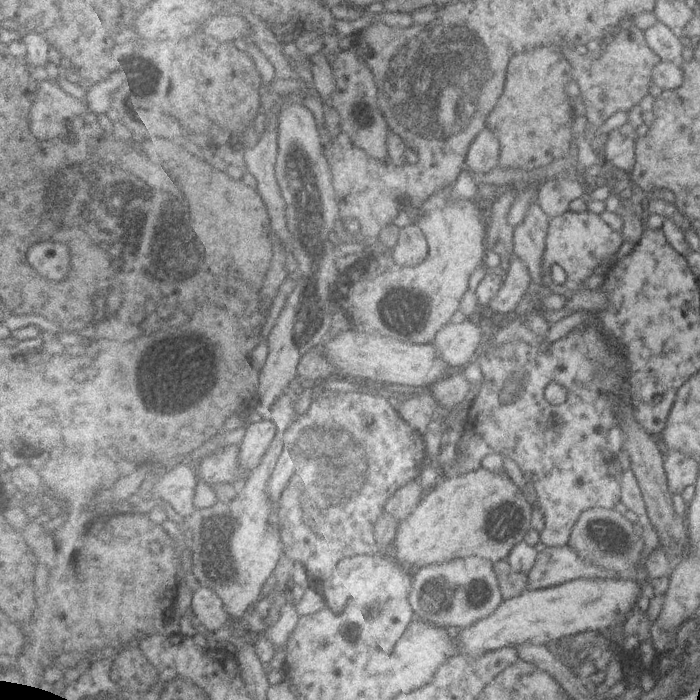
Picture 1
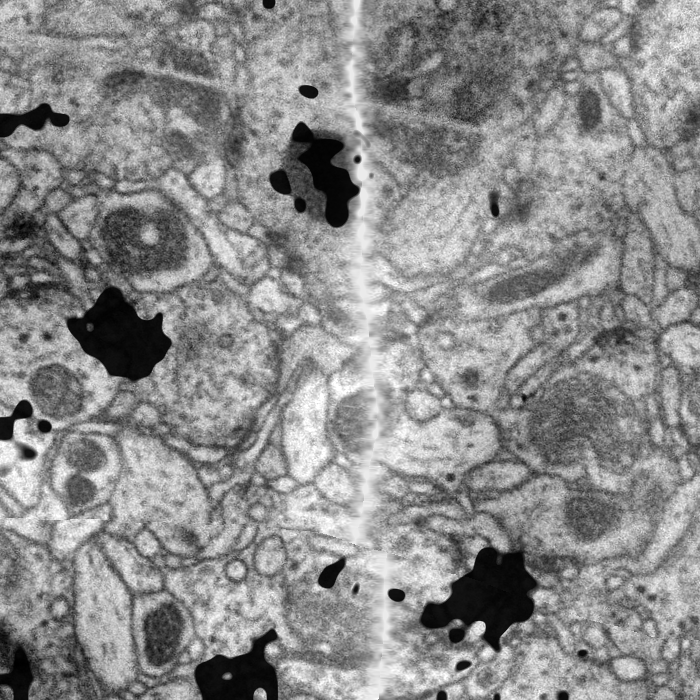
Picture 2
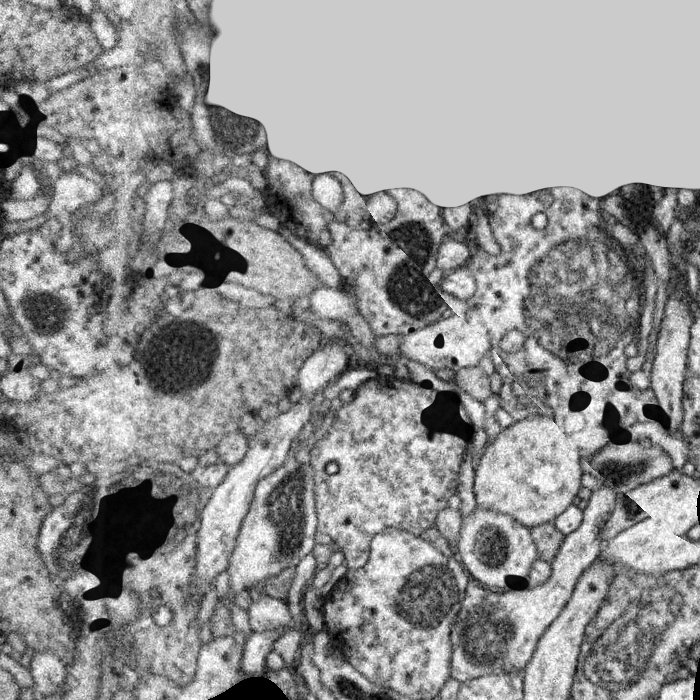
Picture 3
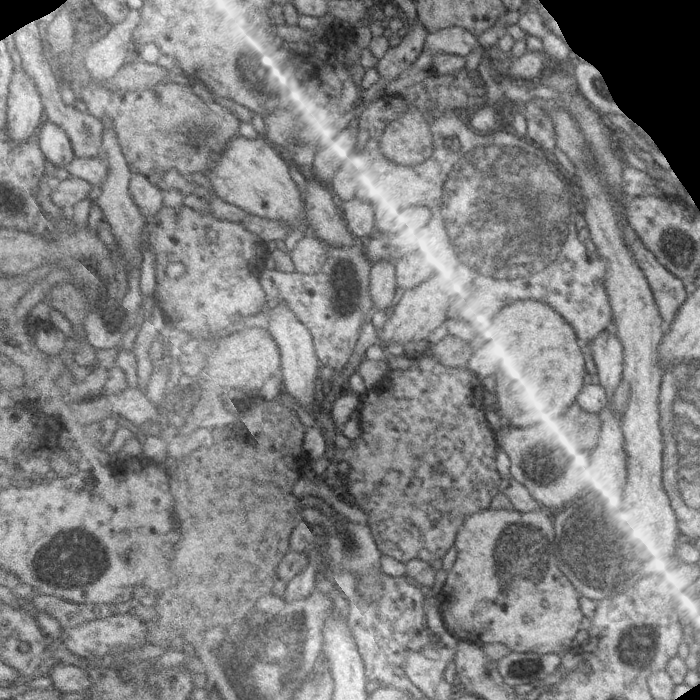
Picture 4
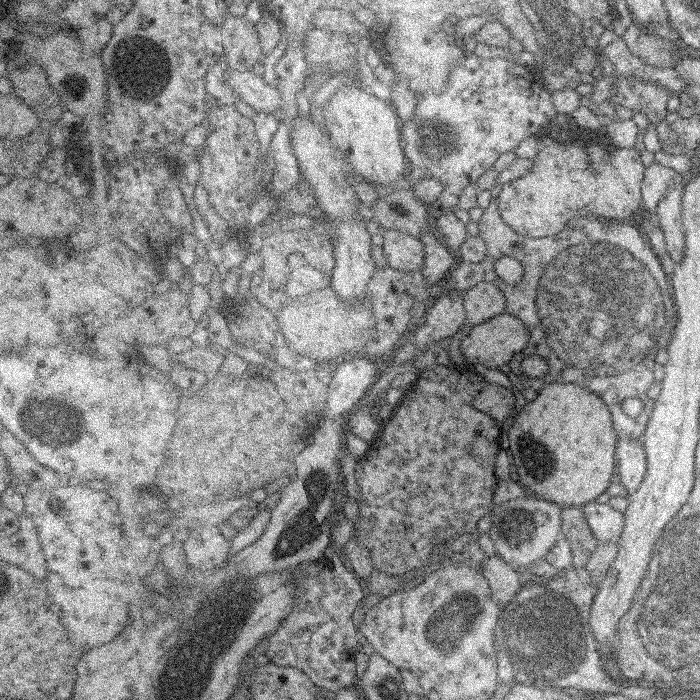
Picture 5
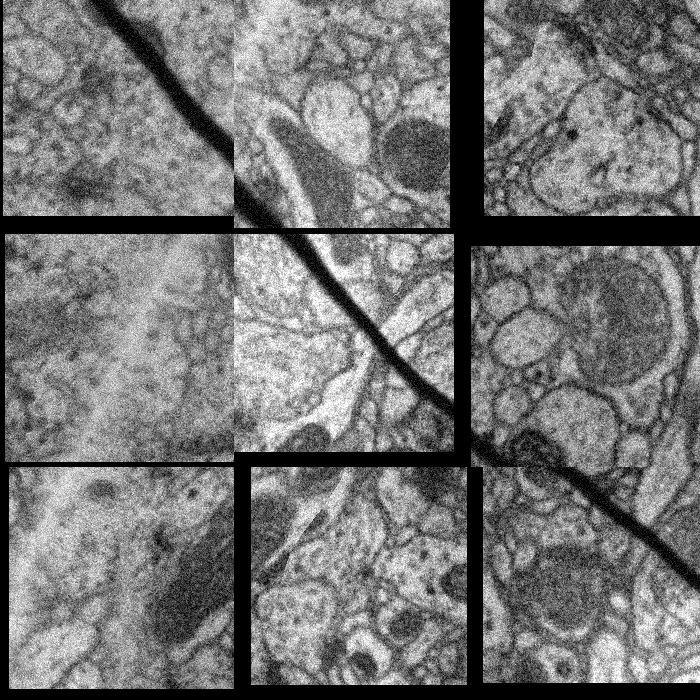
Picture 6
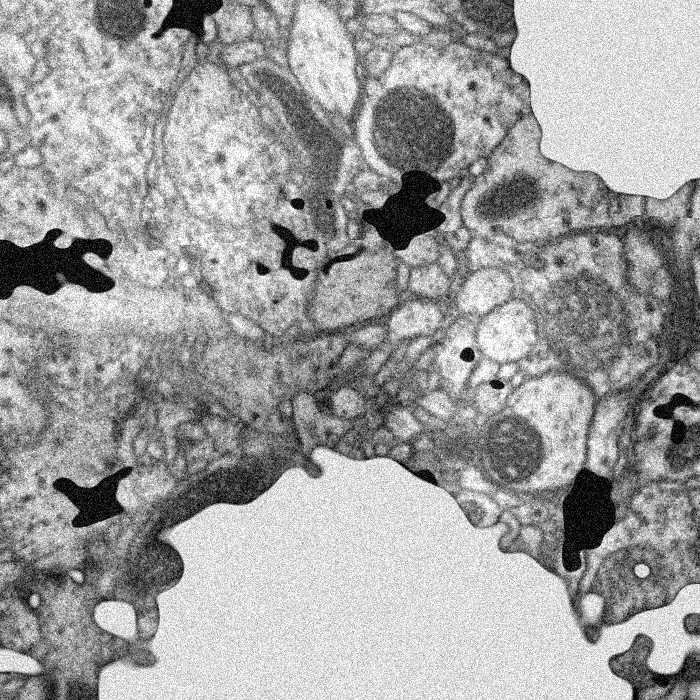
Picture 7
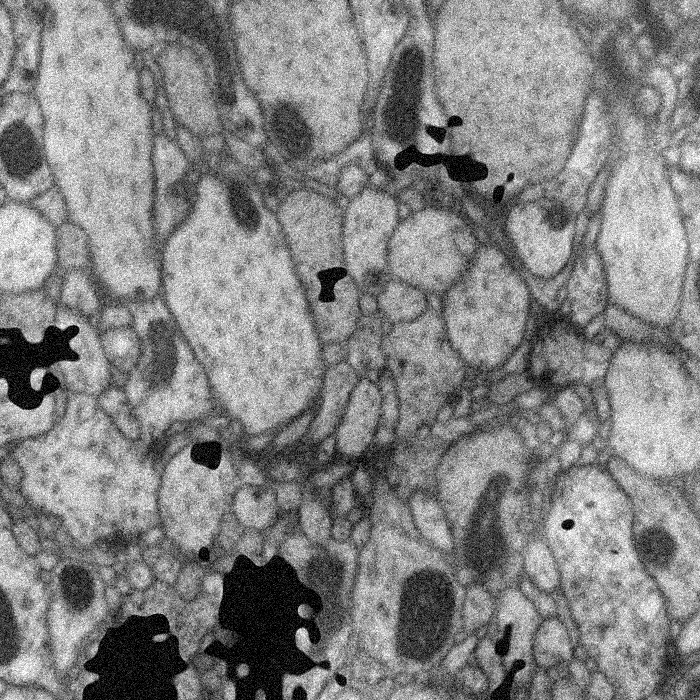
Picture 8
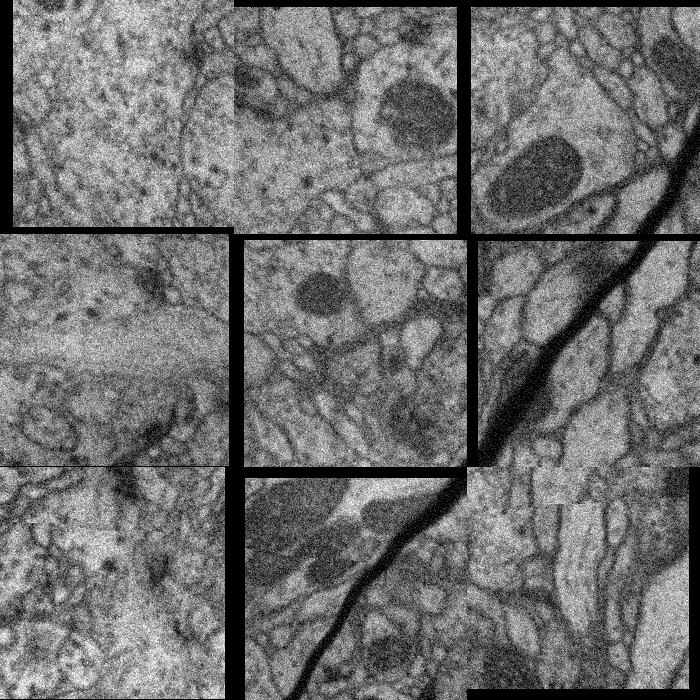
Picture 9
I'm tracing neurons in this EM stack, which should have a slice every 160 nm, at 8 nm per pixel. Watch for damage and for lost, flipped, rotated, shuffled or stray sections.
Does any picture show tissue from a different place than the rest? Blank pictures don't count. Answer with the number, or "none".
8

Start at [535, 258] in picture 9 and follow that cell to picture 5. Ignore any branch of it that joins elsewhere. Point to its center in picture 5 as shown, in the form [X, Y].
[486, 301]

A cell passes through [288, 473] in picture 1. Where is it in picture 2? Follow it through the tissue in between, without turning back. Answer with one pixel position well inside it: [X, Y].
[266, 296]

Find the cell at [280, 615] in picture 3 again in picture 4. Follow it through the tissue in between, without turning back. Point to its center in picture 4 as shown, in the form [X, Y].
[425, 667]

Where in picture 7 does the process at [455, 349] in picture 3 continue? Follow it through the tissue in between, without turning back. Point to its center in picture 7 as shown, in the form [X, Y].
[511, 333]

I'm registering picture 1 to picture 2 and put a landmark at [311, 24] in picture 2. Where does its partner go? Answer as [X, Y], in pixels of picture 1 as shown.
[26, 381]

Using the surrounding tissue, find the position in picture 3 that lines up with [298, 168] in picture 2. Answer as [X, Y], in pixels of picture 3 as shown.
[173, 395]

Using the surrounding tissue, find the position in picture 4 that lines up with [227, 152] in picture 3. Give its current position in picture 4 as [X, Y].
[128, 322]

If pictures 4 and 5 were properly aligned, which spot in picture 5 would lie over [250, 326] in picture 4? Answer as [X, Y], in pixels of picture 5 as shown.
[313, 288]

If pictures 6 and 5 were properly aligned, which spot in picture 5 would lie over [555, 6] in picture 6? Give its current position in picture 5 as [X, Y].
[504, 37]

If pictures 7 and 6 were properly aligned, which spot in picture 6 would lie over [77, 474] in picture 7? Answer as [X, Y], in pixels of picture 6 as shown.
[125, 499]

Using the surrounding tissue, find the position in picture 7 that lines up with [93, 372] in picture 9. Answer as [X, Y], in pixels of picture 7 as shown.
[91, 341]

